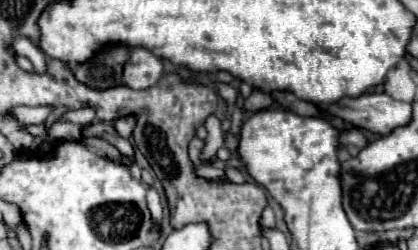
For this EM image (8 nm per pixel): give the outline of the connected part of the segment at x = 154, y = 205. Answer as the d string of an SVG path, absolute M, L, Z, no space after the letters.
M150 187L146 199L148 199L148 207L150 207L150 211L152 211L152 219L154 219L156 223L160 223L160 219L162 219L162 201L160 201L158 191L156 191L154 187Z

